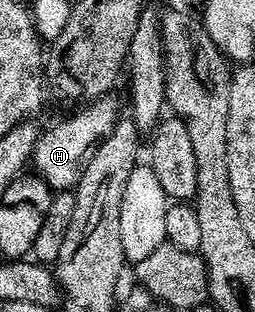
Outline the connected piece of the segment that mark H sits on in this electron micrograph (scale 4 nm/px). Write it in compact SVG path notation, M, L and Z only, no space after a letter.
M109 94L94 99L93 102L80 106L76 115L53 124L47 132L44 130L38 136L30 162L33 164L34 174L41 176L52 192L71 191L81 181L81 173L85 173L89 157L97 153L97 145L101 145L101 141L109 137L121 117L119 103L115 98L114 94Z

